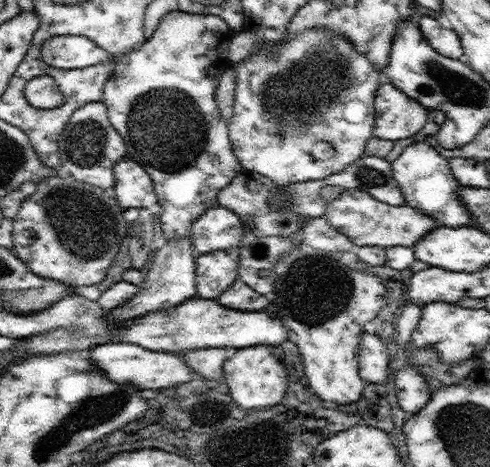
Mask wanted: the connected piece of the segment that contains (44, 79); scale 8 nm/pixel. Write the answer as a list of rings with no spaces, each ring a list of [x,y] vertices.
[[[48,75],[34,77],[25,86],[26,100],[37,109],[56,109],[62,106],[62,91]]]

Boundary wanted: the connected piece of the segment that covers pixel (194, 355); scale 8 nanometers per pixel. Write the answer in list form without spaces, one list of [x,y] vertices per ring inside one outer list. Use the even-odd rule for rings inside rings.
[[[200,348],[186,350],[182,354],[186,366],[190,366],[196,374],[204,376],[211,384],[223,378],[223,366],[226,362],[225,348]]]

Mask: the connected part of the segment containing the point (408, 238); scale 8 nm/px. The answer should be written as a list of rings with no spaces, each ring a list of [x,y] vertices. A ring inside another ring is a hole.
[[[344,189],[339,198],[327,202],[324,217],[330,224],[345,234],[357,248],[362,246],[382,246],[387,249],[389,246],[412,247],[424,237],[424,235],[439,226],[436,220],[432,220],[428,214],[424,215],[420,210],[406,204],[392,206],[386,202],[376,200],[370,194],[361,190]]]

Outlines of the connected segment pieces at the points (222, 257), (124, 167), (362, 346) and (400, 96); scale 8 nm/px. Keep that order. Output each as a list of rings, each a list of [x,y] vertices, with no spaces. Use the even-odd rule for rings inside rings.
[[[240,242],[238,248],[232,248],[232,250],[218,250],[218,252],[210,254],[196,255],[195,278],[197,296],[204,299],[217,300],[222,292],[239,279],[240,247],[242,247],[242,242]]]
[[[129,156],[114,165],[116,202],[127,208],[148,208],[158,203],[152,177]]]
[[[364,332],[358,346],[358,366],[360,378],[366,383],[386,384],[388,364],[391,362],[386,343],[377,335]]]
[[[385,80],[376,89],[374,108],[374,134],[385,141],[410,140],[426,124],[428,109]]]

